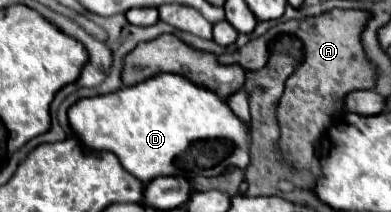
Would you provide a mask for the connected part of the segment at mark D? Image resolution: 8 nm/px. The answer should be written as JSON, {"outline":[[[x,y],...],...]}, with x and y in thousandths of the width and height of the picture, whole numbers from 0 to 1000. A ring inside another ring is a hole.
{"outline":[[[407,349],[361,396],[304,415],[289,443],[207,462],[176,509],[171,547],[187,642],[217,708],[289,717],[304,745],[309,783],[371,868],[407,830],[560,830],[581,783],[606,783],[616,802],[637,783],[637,632],[627,585],[586,519],[581,481],[565,472],[555,443],[509,415],[453,349]]]}

